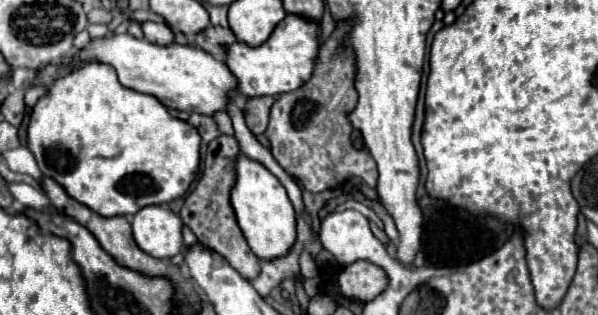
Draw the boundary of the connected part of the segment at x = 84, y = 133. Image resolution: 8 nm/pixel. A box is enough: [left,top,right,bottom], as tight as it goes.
[27,63,201,217]

